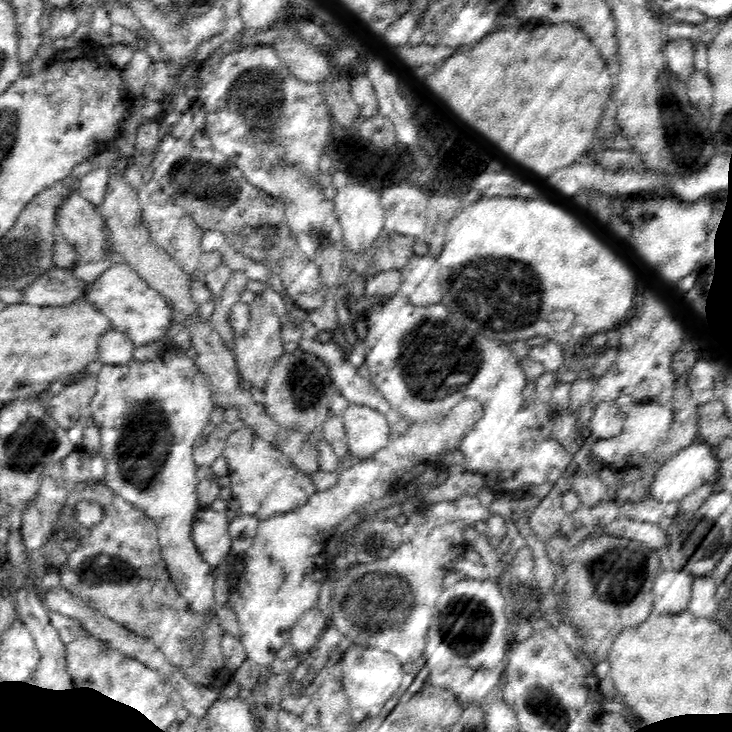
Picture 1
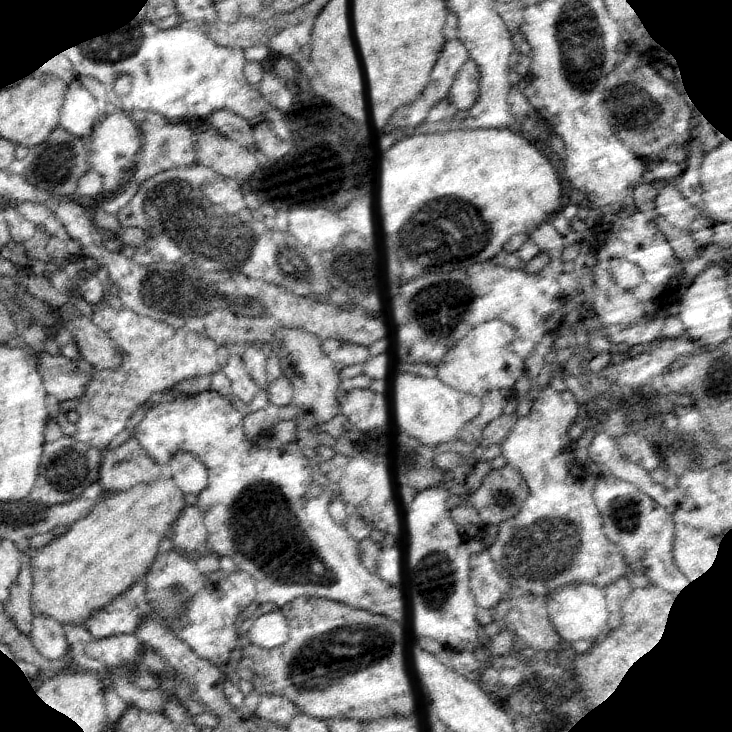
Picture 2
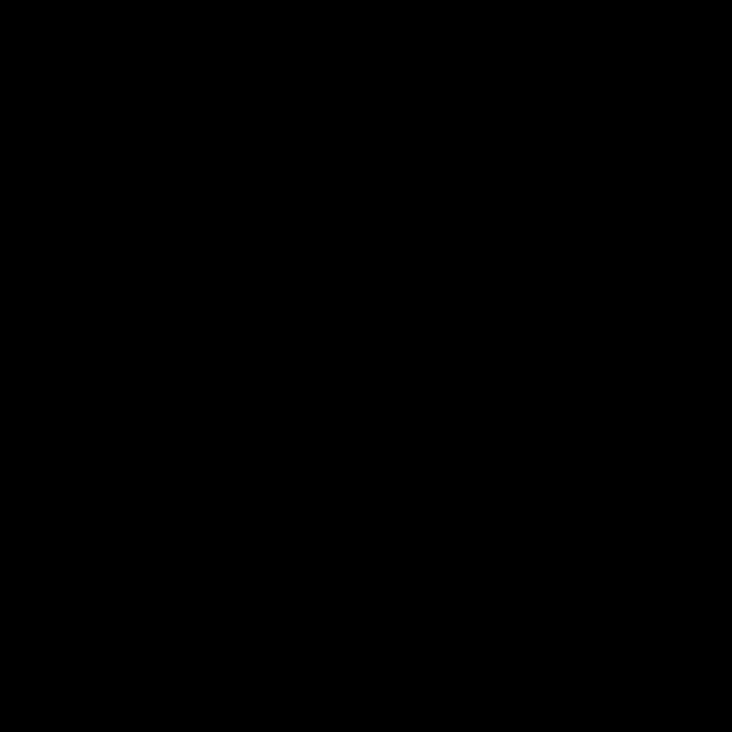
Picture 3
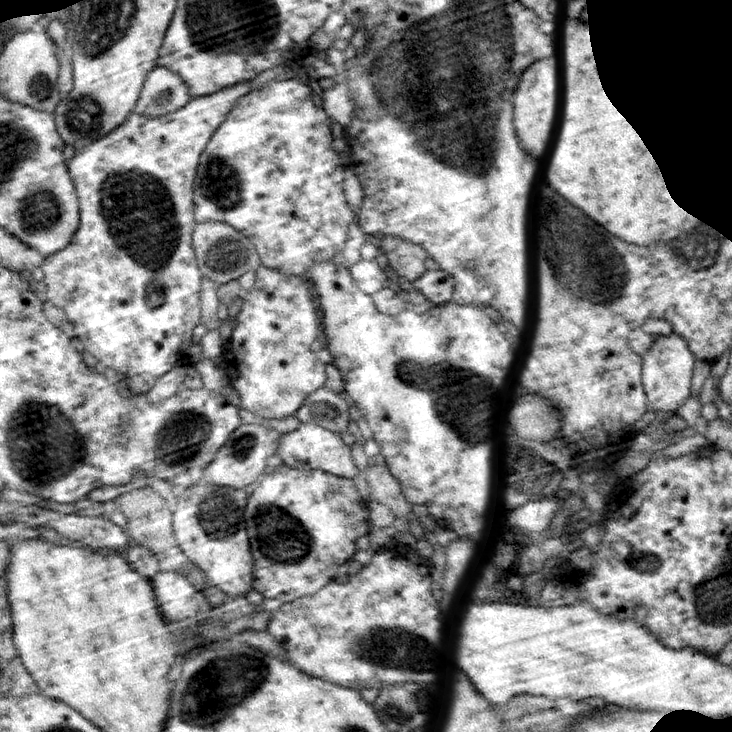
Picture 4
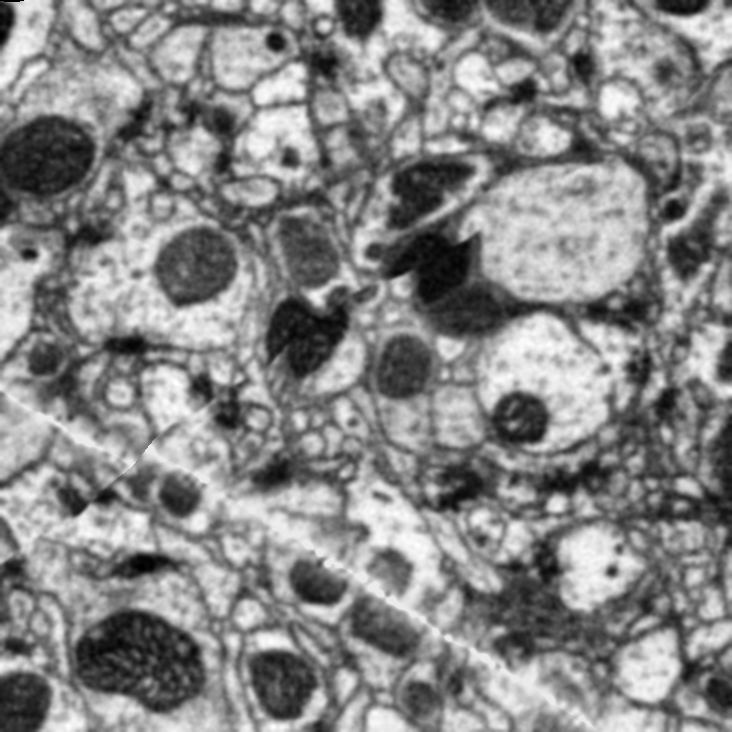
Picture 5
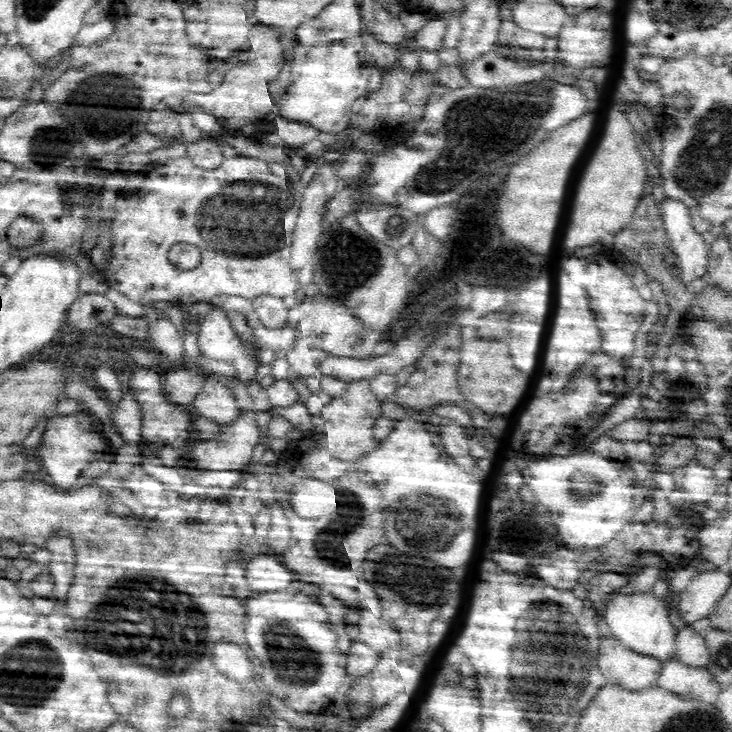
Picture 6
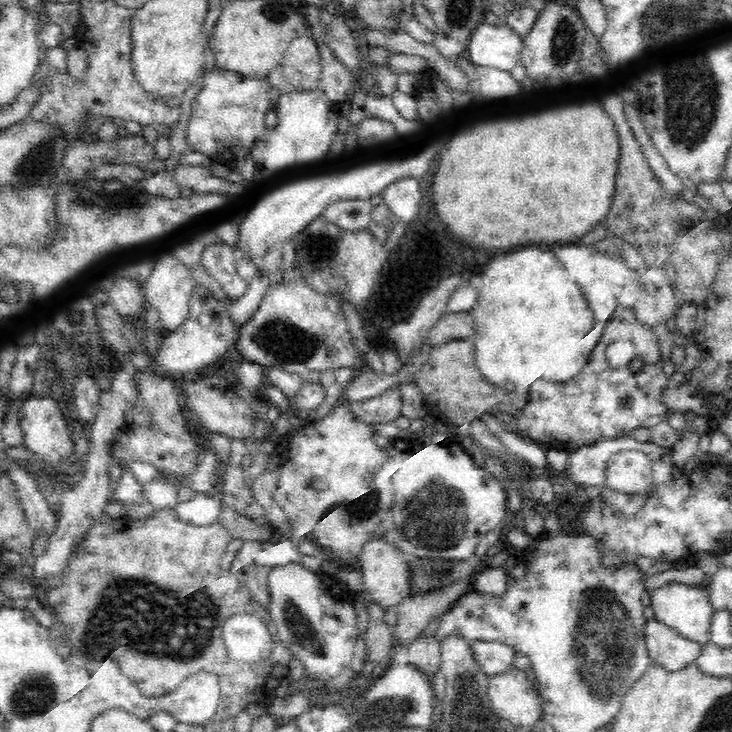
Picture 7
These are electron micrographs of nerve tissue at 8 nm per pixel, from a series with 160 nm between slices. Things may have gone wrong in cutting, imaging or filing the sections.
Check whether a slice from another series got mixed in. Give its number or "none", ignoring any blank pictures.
4

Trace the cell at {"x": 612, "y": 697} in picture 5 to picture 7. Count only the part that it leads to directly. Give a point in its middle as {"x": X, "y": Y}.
{"x": 665, "y": 648}

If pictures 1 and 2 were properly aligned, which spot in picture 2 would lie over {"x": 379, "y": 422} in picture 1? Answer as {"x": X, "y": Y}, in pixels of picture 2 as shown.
{"x": 427, "y": 392}

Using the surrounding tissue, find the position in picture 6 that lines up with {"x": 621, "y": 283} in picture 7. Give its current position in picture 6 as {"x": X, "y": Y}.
{"x": 621, "y": 296}

